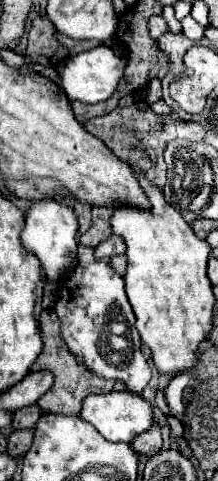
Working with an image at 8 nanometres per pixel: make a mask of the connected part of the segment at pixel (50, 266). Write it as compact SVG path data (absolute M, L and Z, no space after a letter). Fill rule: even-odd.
M41 199L31 203L25 213L25 229L21 233L21 241L27 251L39 257L45 275L53 281L61 281L69 275L69 271L77 265L77 215L71 207L55 201Z

